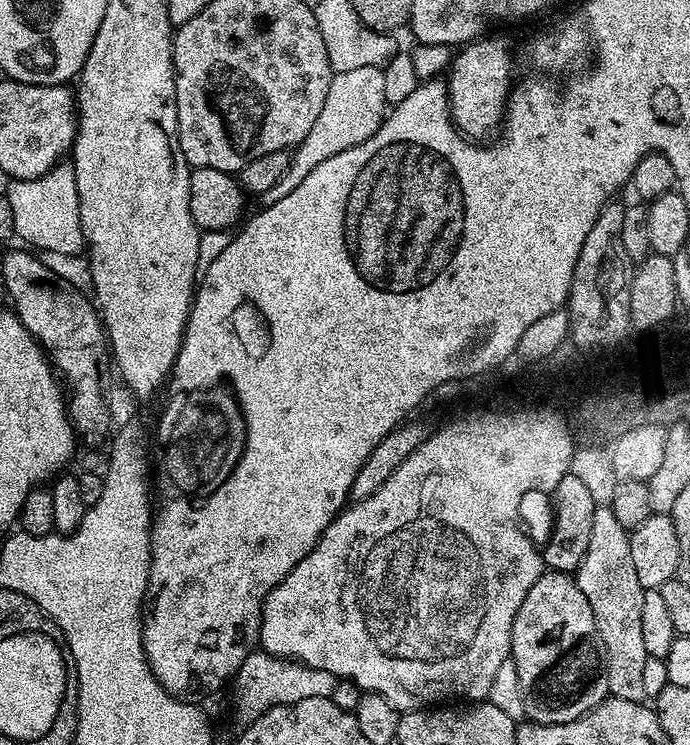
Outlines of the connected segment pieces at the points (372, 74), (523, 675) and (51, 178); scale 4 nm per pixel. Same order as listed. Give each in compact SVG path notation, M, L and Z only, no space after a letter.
M362 66L361 69L346 70L333 75L325 105L306 138L293 151L286 174L265 191L268 196L272 196L272 204L278 202L278 198L286 198L286 194L290 194L319 163L326 162L327 158L332 158L351 146L360 145L377 132L388 106L384 76L383 69L374 66Z
M545 571L530 586L530 594L518 606L512 627L510 659L517 670L517 686L524 698L524 715L534 724L561 724L574 722L582 714L594 710L610 693L606 682L606 662L602 638L594 622L594 610L586 602L586 594L566 572Z
M61 162L38 179L13 180L5 196L14 217L14 234L40 250L80 254L85 247L78 202L77 175L71 163Z

